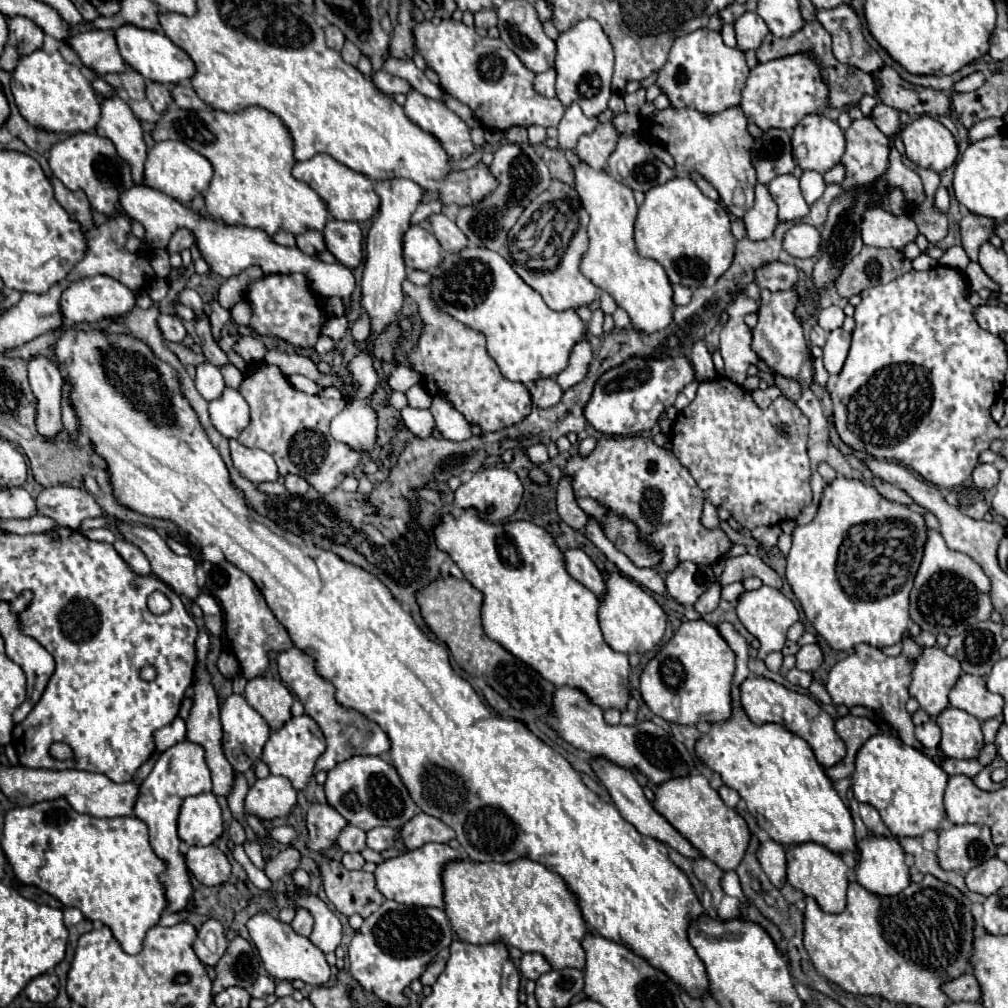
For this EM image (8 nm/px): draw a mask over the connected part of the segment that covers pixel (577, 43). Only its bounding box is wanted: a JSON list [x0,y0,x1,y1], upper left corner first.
[554,20,614,116]

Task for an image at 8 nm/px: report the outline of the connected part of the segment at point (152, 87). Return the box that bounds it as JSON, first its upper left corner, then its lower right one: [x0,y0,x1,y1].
[146,82,172,114]

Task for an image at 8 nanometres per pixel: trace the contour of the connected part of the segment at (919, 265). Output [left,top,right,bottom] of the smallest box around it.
[912,253,938,271]

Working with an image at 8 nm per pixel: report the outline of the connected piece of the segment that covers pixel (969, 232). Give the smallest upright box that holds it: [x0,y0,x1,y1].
[960,212,992,260]

